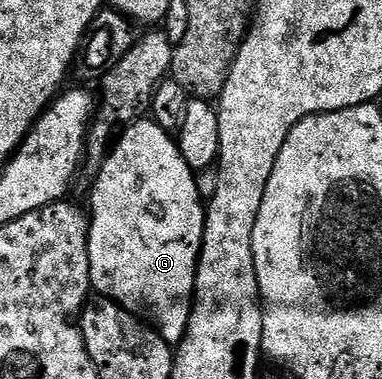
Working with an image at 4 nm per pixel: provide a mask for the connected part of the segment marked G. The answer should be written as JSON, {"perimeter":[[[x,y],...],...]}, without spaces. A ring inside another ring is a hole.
{"perimeter":[[[141,118],[130,123],[122,131],[112,145],[111,151],[106,155],[100,172],[97,173],[93,184],[93,212],[89,216],[89,261],[91,262],[91,278],[89,279],[92,291],[99,296],[105,296],[124,306],[127,311],[144,320],[150,328],[153,328],[171,346],[180,344],[185,337],[185,331],[189,325],[189,312],[193,308],[193,287],[197,277],[197,260],[201,256],[201,244],[205,240],[205,210],[206,205],[201,204],[201,192],[197,189],[198,177],[183,162],[183,154],[177,149],[177,141],[170,133],[164,132],[151,118]]]}

